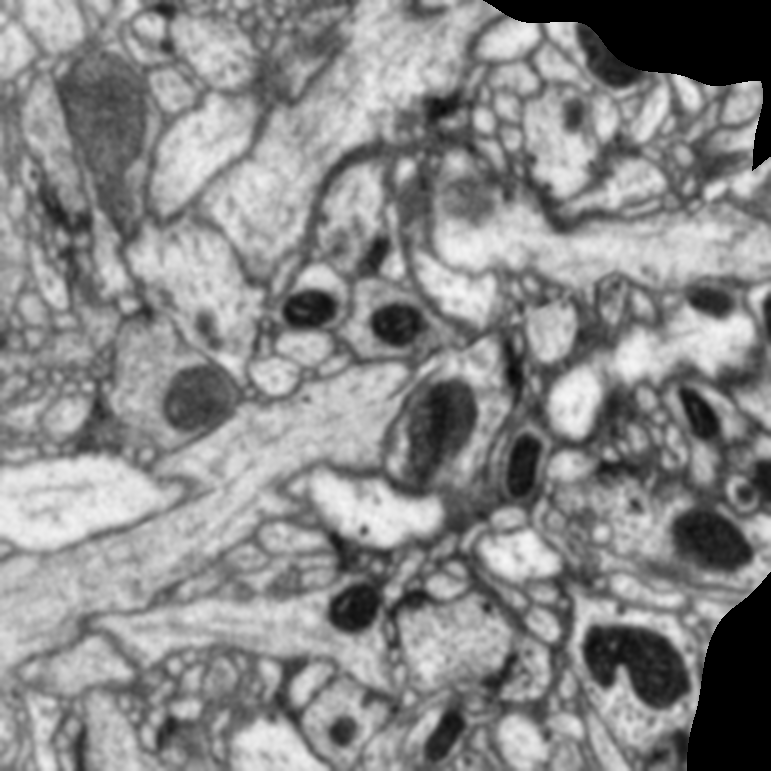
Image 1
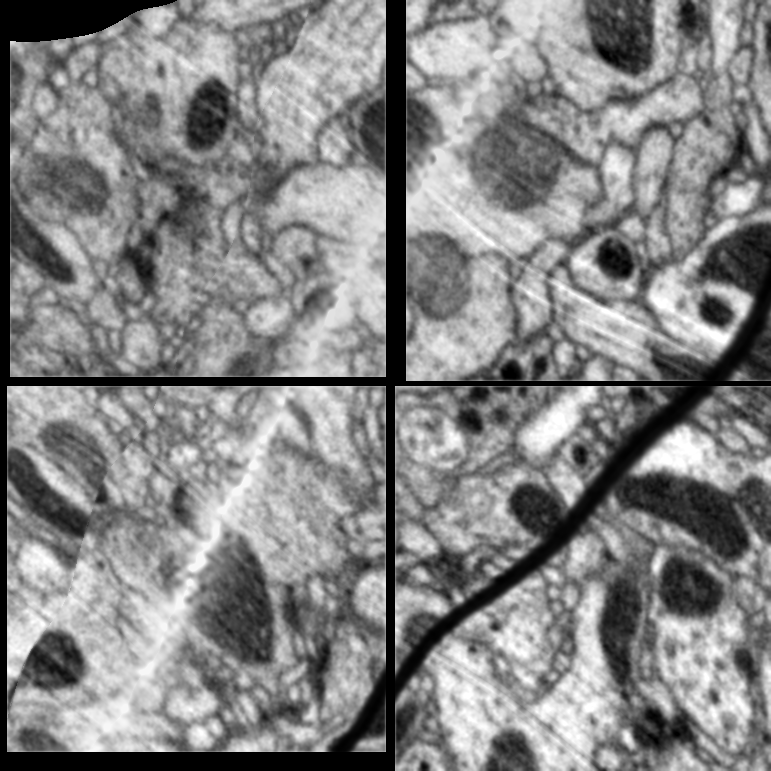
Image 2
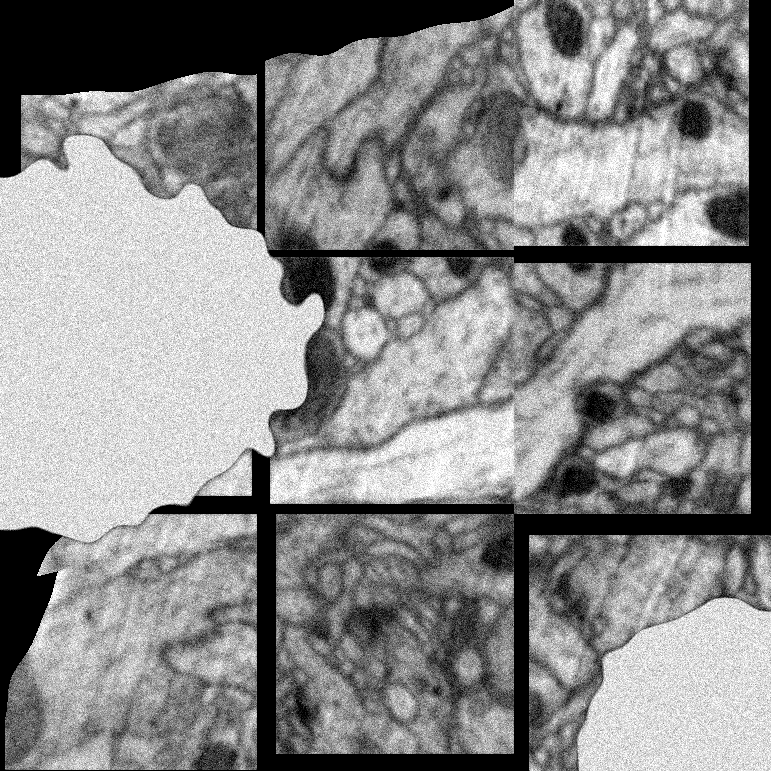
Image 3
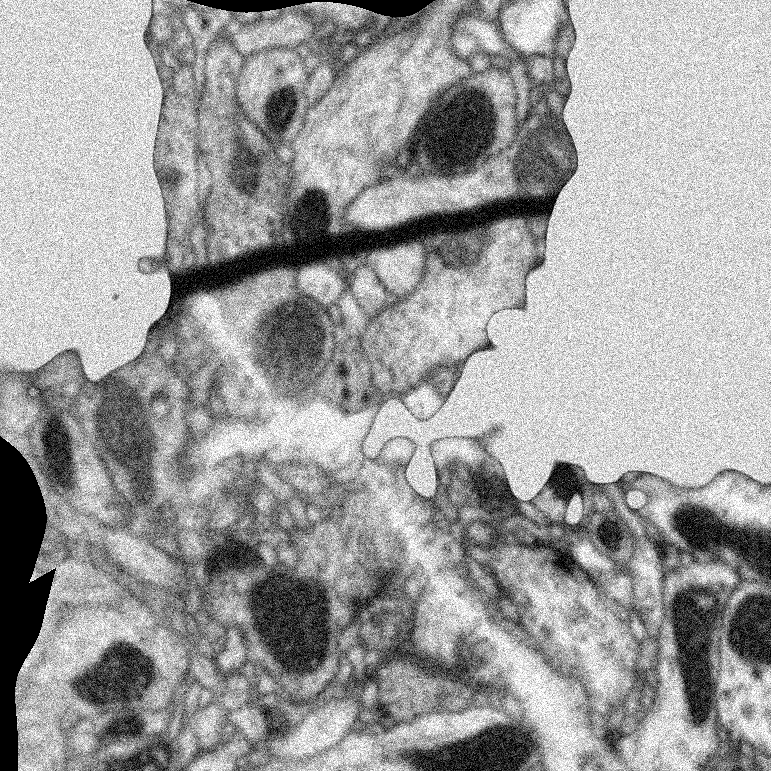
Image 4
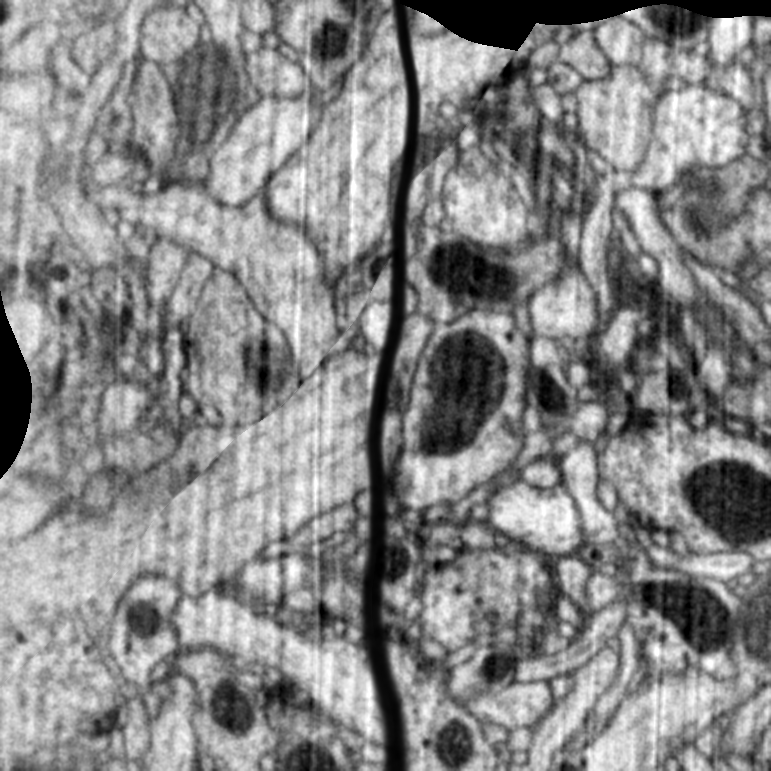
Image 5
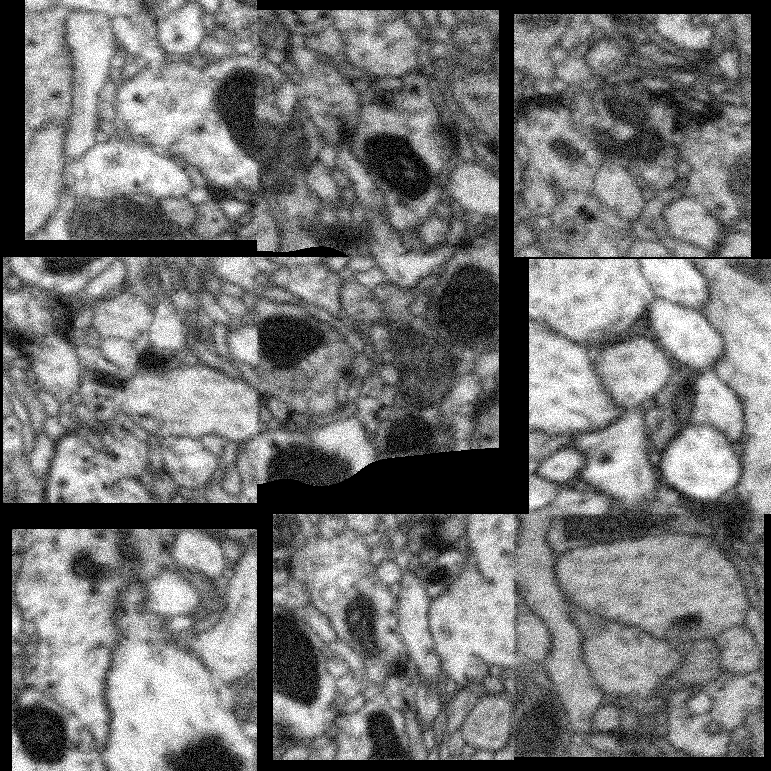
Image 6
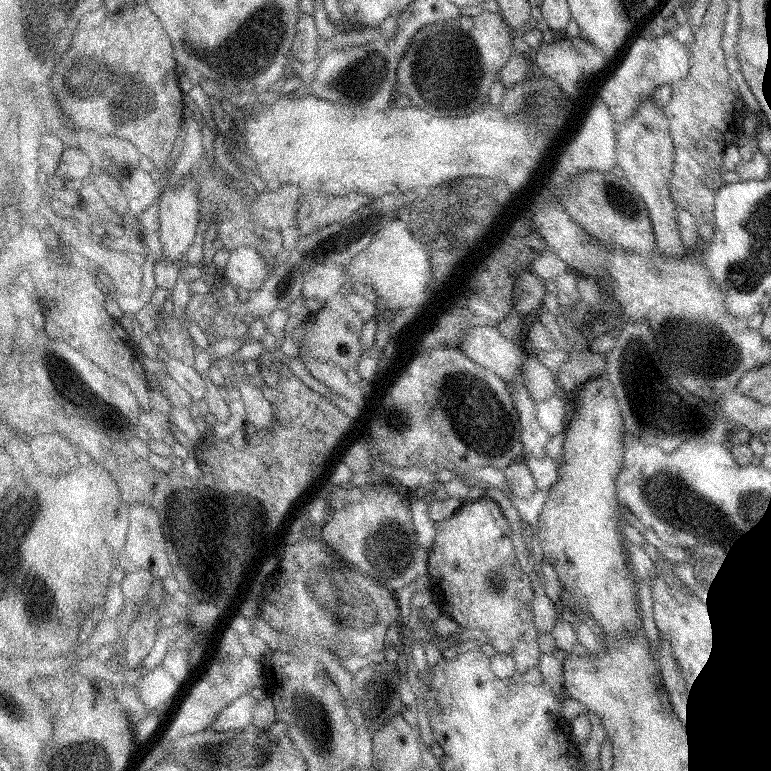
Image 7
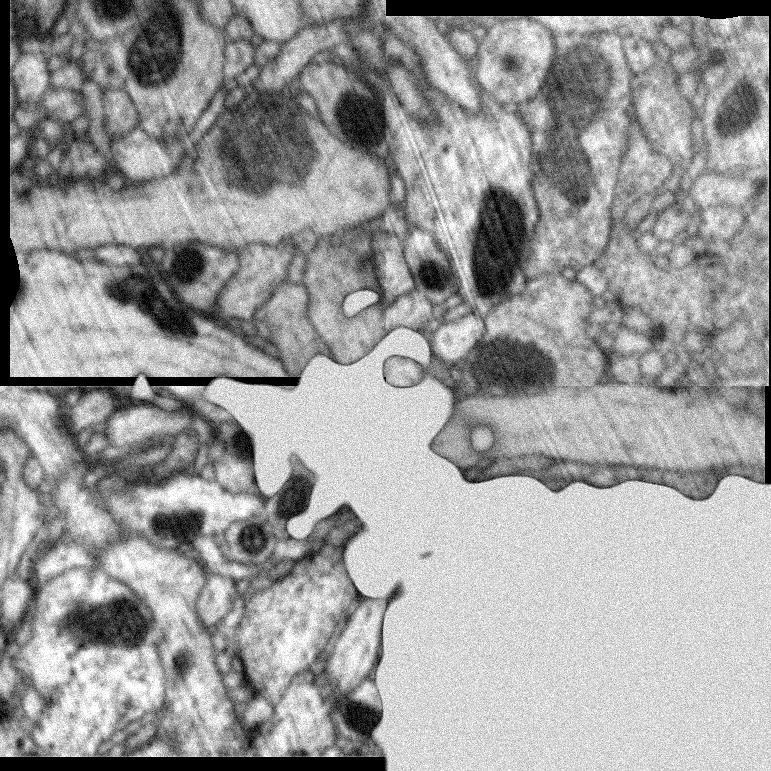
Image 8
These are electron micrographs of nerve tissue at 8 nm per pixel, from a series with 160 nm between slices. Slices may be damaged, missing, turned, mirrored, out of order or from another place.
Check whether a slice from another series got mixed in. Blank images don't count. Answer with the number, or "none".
6

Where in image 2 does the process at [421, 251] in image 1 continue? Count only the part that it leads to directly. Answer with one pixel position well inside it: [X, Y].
[688, 375]

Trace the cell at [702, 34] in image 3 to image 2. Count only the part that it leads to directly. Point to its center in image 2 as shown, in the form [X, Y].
[590, 134]

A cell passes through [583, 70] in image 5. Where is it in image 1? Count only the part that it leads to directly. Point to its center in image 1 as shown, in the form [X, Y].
[520, 78]

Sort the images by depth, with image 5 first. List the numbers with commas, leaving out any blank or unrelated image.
5, 1, 3, 8, 4, 2, 7

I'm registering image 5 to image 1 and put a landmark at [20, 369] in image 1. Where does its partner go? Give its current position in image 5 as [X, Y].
[96, 342]

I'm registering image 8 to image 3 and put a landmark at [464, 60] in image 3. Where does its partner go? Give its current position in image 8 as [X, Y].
[320, 53]

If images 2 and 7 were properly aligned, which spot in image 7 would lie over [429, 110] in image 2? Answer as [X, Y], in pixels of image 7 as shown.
[462, 36]

